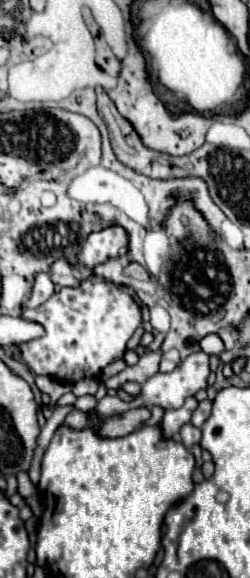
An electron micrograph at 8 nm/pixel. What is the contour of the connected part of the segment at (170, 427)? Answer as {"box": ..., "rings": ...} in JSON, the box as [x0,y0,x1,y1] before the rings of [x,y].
{"box":[160,397,198,439],"rings":[[[188,397],[180,409],[170,409],[170,411],[166,411],[166,413],[164,413],[164,419],[162,419],[162,423],[160,423],[160,427],[162,427],[162,437],[172,439],[172,437],[180,431],[180,427],[190,421],[190,415],[192,415],[192,411],[196,409],[196,405],[198,405],[198,401],[196,401],[194,397]]]}

